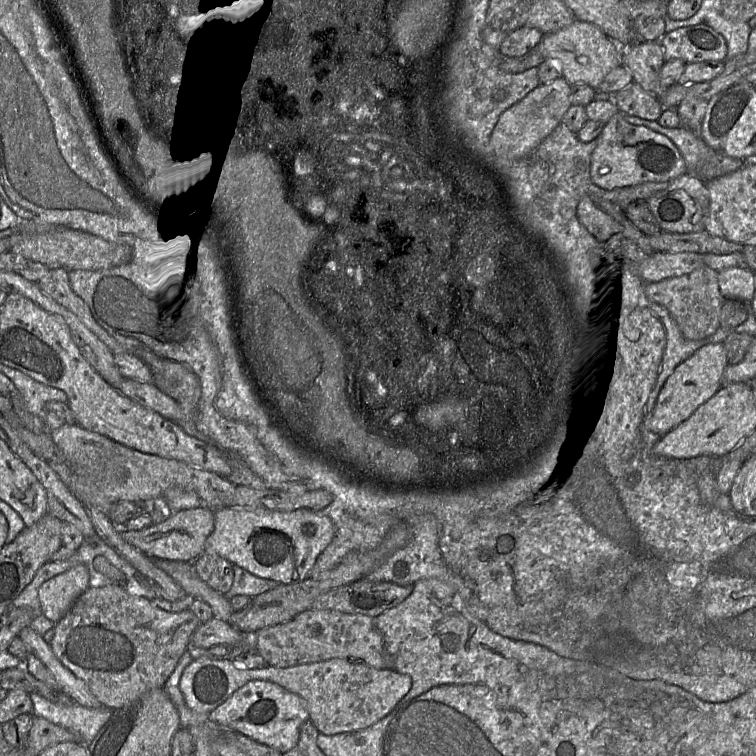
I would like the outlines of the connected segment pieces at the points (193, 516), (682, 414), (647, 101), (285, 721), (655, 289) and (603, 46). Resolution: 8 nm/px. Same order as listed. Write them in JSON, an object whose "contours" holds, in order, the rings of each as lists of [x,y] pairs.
{"contours":[[[[204,505],[173,512],[164,522],[151,524],[142,530],[122,532],[126,542],[153,559],[193,562],[203,552],[205,542],[214,528],[214,510]]],[[[724,343],[707,344],[681,362],[663,385],[649,419],[649,430],[662,437],[677,427],[723,385],[727,366]]],[[[634,82],[616,92],[613,102],[620,113],[650,121],[658,121],[664,109],[656,96]]],[[[265,680],[246,683],[208,714],[208,721],[267,745],[282,754],[297,745],[300,726],[308,719],[305,703],[298,695]]],[[[702,266],[687,275],[648,285],[643,290],[643,297],[667,309],[684,337],[690,340],[704,339],[719,328],[720,310],[726,300],[719,290],[718,273],[708,266]]],[[[578,19],[558,31],[543,34],[538,48],[544,59],[553,60],[558,64],[561,75],[570,85],[586,83],[596,91],[605,76],[615,67],[622,65],[624,51],[600,28]]]]}

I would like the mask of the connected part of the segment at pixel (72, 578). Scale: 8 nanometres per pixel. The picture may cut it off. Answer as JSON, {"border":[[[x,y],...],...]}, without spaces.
{"border":[[[80,564],[45,581],[39,589],[41,612],[57,623],[69,611],[77,598],[90,587],[89,579],[88,568]]]}

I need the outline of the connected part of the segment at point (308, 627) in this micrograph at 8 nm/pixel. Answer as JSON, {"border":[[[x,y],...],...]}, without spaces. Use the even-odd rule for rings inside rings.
{"border":[[[306,610],[291,620],[258,631],[256,651],[266,665],[288,668],[340,658],[362,662],[375,669],[392,669],[392,659],[385,651],[374,618],[331,610]]]}

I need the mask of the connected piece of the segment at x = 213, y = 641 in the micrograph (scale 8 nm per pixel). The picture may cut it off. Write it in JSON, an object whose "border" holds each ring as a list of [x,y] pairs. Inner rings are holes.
{"border":[[[213,617],[205,623],[200,623],[193,632],[189,642],[195,648],[209,649],[218,644],[239,645],[243,640],[243,633],[229,622]]]}

